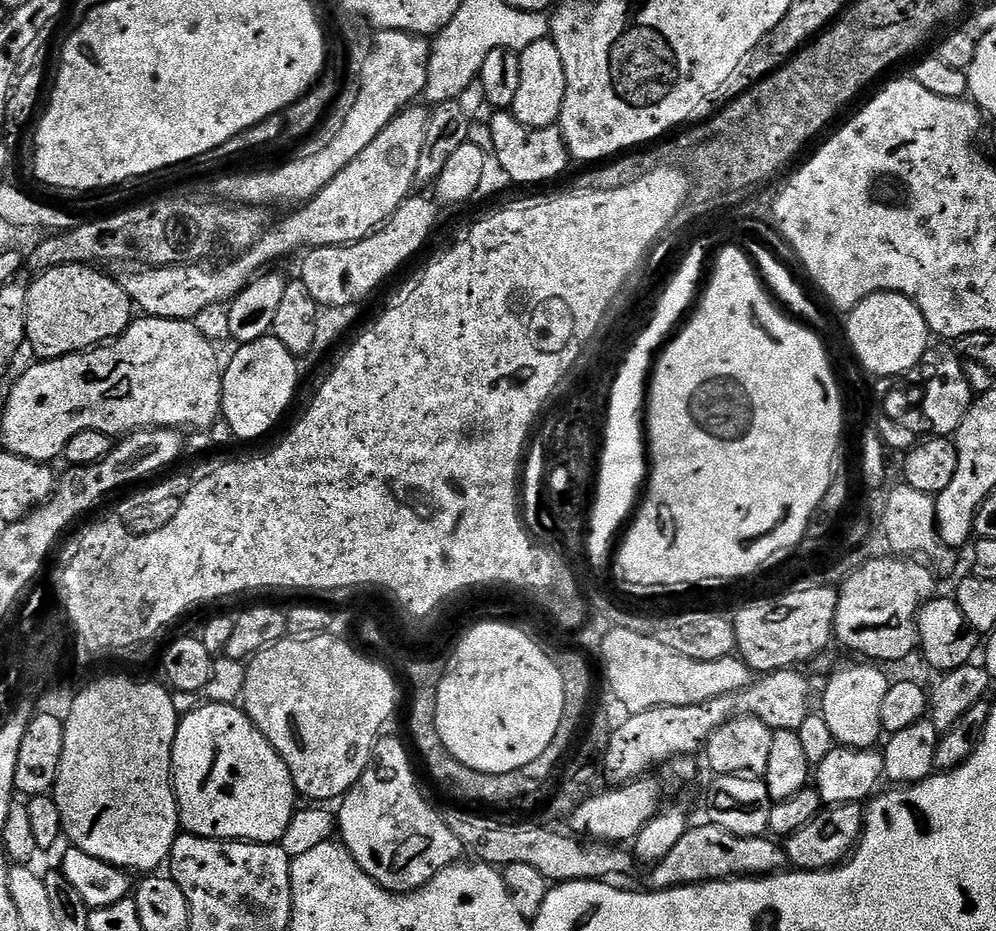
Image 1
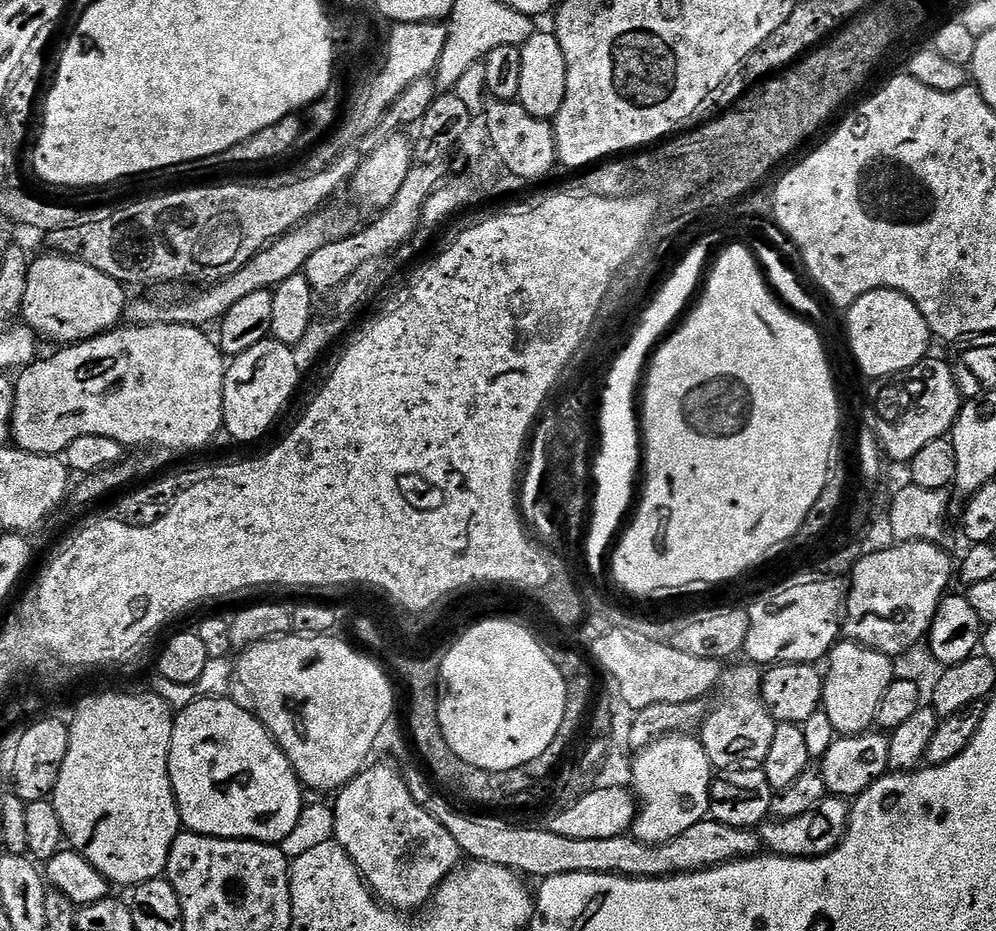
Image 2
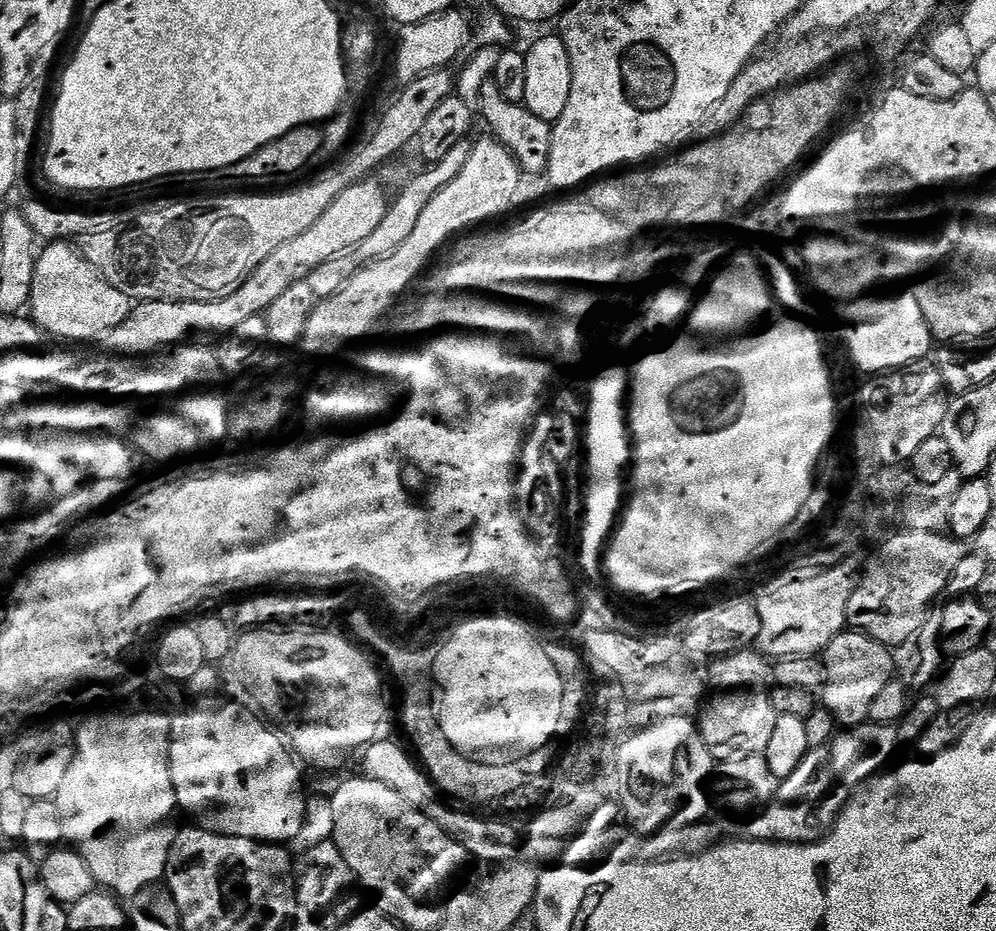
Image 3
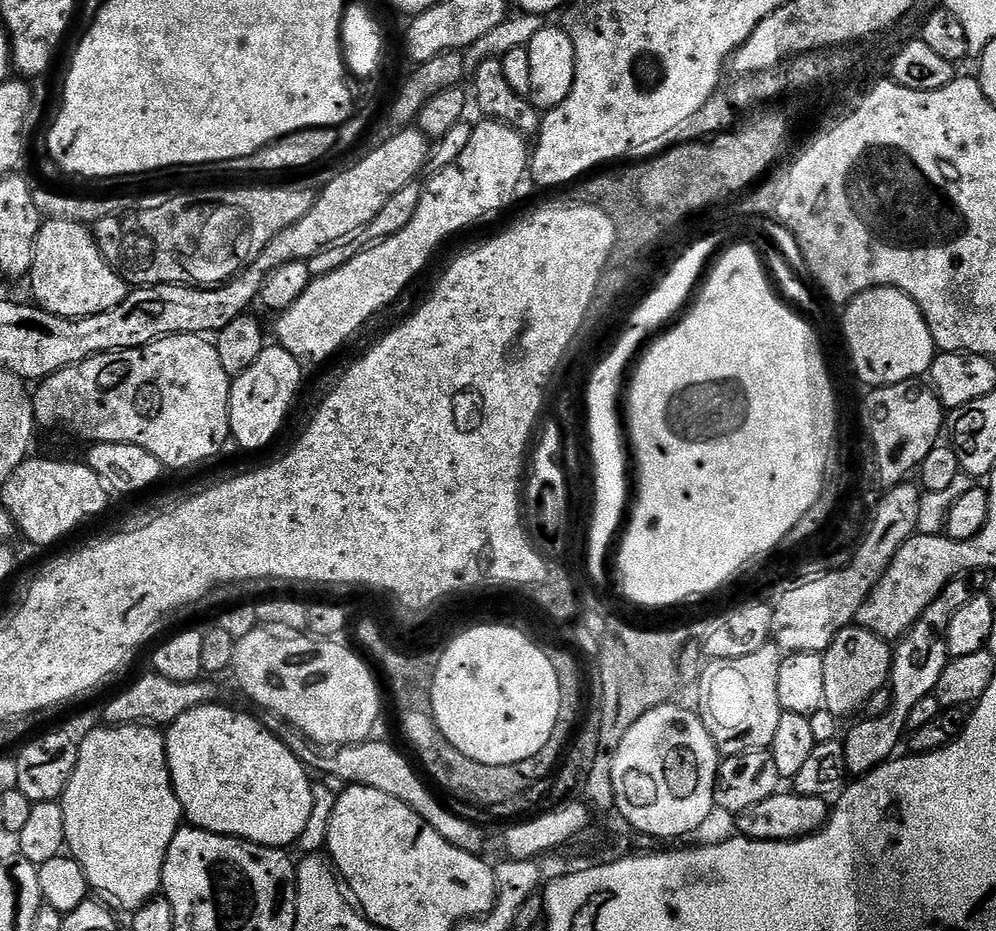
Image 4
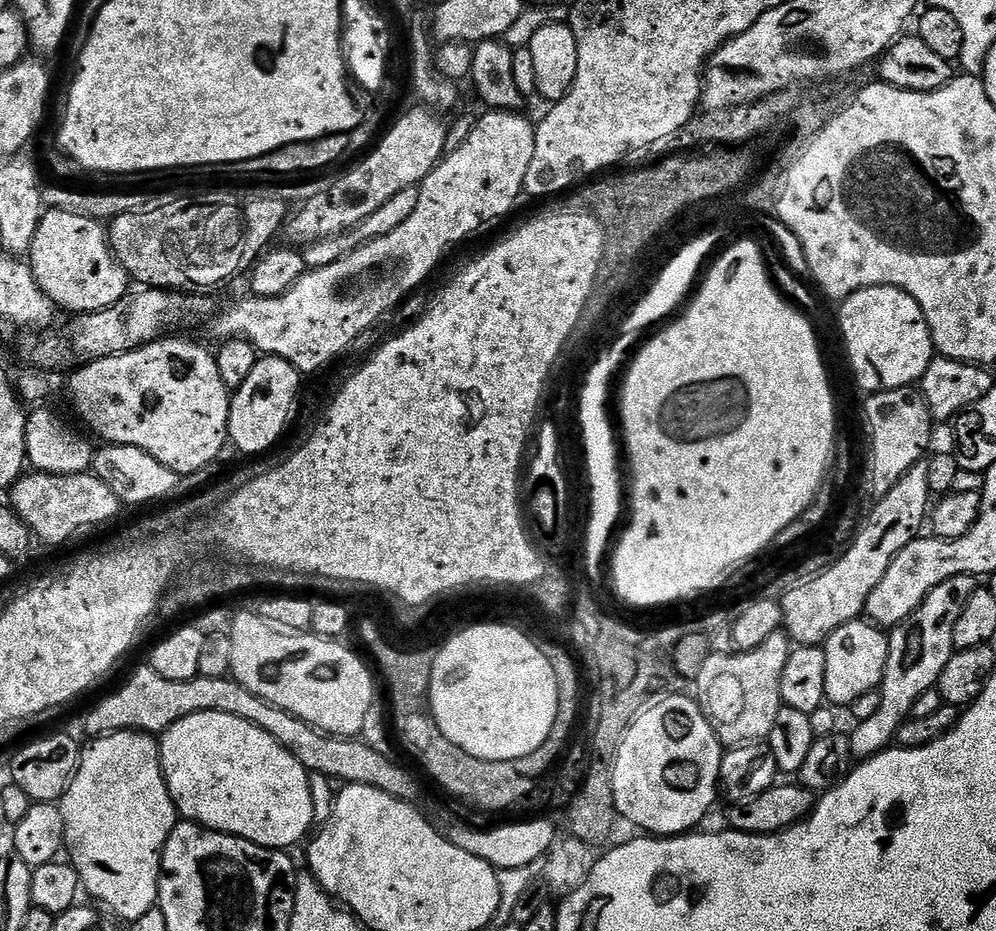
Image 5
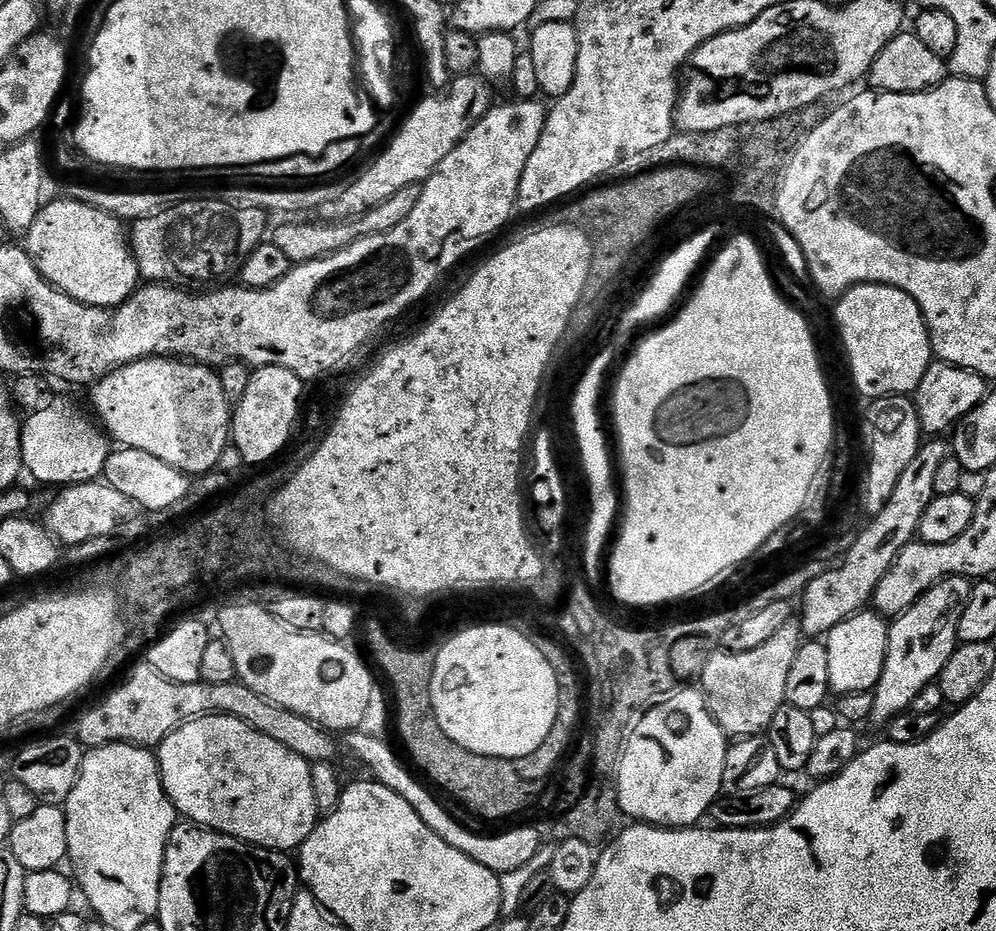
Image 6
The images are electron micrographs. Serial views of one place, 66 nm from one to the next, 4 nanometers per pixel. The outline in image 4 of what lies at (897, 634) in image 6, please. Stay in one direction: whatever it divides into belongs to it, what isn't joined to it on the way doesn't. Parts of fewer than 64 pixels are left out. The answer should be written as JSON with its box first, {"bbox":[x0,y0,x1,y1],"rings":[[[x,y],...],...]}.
{"bbox":[843,582,966,777],"rings":[[[956,582],[947,584],[938,594],[938,598],[934,598],[934,602],[926,606],[918,622],[914,622],[914,626],[909,632],[905,632],[895,645],[890,677],[892,701],[889,703],[888,712],[872,719],[862,719],[861,724],[856,724],[849,730],[848,737],[843,737],[844,767],[853,777],[864,776],[897,755],[896,747],[899,744],[901,747],[906,736],[910,710],[914,710],[914,706],[917,702],[922,702],[922,698],[935,693],[938,678],[950,659],[944,641],[944,631],[950,626],[950,618],[956,613],[956,609],[966,599],[966,592],[958,585]]]}

